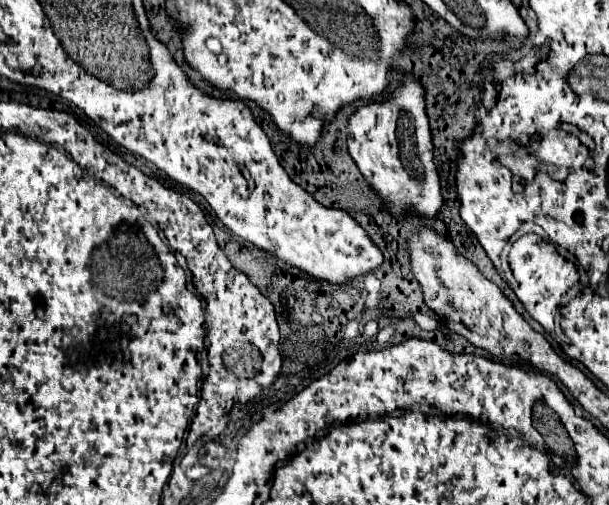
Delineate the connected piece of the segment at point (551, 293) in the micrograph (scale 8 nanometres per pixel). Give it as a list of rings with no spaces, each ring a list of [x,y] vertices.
[[[527,233],[513,243],[508,263],[513,276],[519,282],[519,290],[514,291],[518,300],[525,305],[527,313],[537,323],[541,323],[543,329],[555,339],[555,313],[559,309],[561,297],[579,281],[577,265],[559,255],[553,243],[541,239],[535,233]]]

